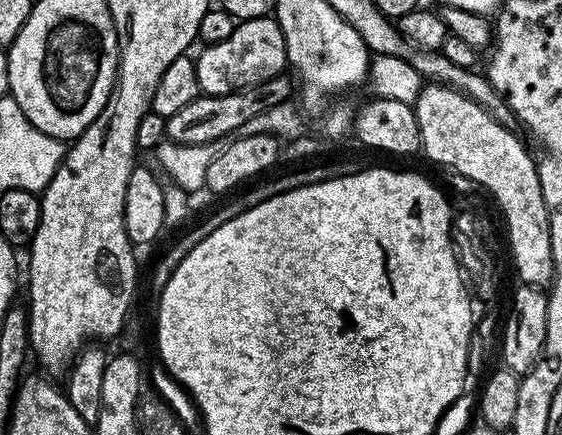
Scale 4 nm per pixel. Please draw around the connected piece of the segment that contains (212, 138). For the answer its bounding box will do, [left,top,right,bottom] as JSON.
[167,72,293,144]

